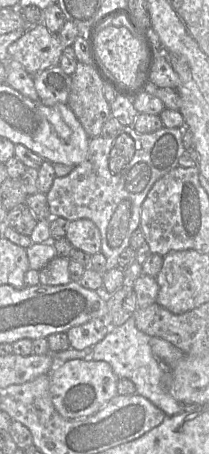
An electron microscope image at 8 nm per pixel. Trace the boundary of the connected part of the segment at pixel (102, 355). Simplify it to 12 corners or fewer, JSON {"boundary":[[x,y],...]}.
{"boundary":[[131,316],[110,327],[90,360],[166,416],[186,407],[169,392],[169,367]]}

